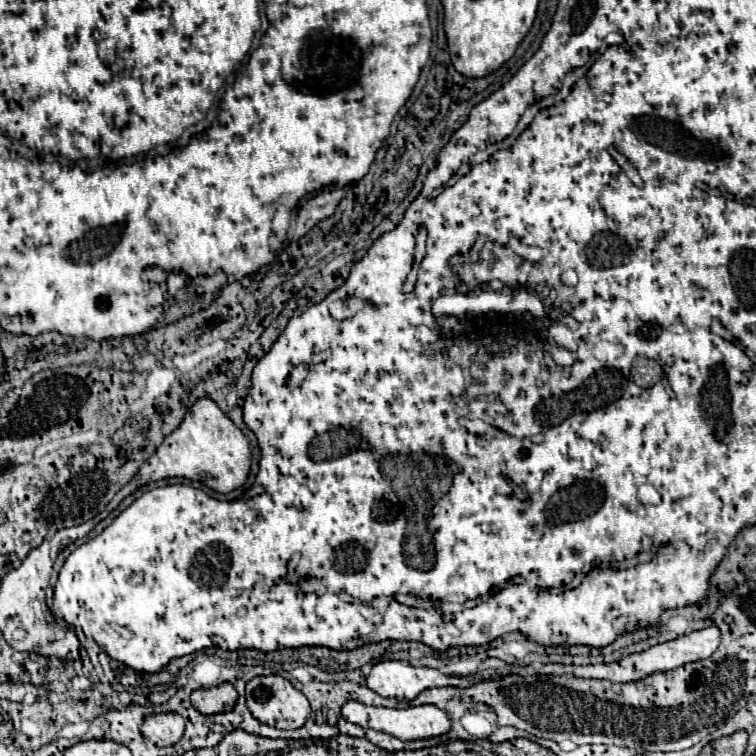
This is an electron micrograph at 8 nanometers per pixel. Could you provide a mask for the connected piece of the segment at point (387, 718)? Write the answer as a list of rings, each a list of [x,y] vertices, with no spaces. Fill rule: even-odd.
[[[349,700],[343,706],[343,718],[351,724],[357,724],[361,728],[373,728],[373,730],[381,730],[387,732],[399,740],[427,740],[427,738],[437,738],[443,736],[445,732],[449,732],[451,728],[451,720],[449,716],[431,704],[425,706],[411,706],[411,708],[377,708],[377,706],[365,706],[361,702]]]

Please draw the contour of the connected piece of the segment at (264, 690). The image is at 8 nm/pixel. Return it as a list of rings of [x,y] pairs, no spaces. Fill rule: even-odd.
[[[257,676],[247,682],[247,708],[259,722],[275,726],[279,730],[301,728],[311,714],[307,698],[299,690],[295,690],[289,680],[281,676]]]

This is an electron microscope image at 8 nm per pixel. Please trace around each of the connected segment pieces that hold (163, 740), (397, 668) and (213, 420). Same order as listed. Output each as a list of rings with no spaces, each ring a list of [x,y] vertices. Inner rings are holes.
[[[157,714],[143,722],[141,734],[153,742],[155,746],[173,746],[177,740],[181,740],[185,730],[185,722],[179,714]]]
[[[387,660],[379,662],[371,668],[371,674],[367,676],[367,686],[385,698],[397,698],[397,700],[415,700],[417,694],[421,694],[427,688],[439,688],[439,686],[471,686],[477,684],[473,676],[459,678],[459,676],[447,676],[433,668],[417,668],[407,662],[399,660]]]
[[[201,398],[185,414],[177,430],[165,436],[157,452],[145,460],[137,476],[123,488],[135,492],[147,482],[157,482],[163,478],[189,478],[207,484],[211,490],[227,494],[245,484],[251,468],[251,448],[243,432],[219,410],[211,398]],[[227,468],[227,470],[225,470]]]

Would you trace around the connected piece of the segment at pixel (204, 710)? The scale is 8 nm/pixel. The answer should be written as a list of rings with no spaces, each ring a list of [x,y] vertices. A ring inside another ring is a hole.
[[[223,682],[213,688],[199,688],[191,694],[191,704],[201,714],[229,712],[233,710],[235,702],[237,702],[237,690],[229,682]]]

